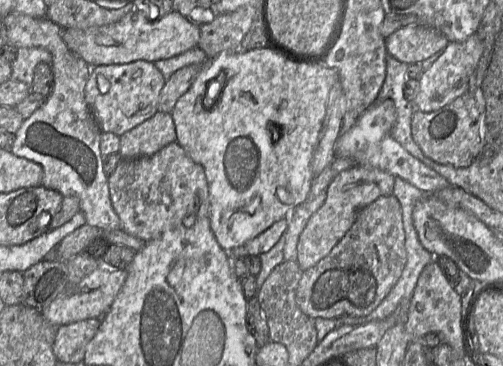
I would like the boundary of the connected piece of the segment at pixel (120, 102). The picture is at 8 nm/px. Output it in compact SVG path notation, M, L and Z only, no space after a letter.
M137 60L126 64L98 65L91 68L84 95L102 133L121 136L154 116L165 79L153 62Z

